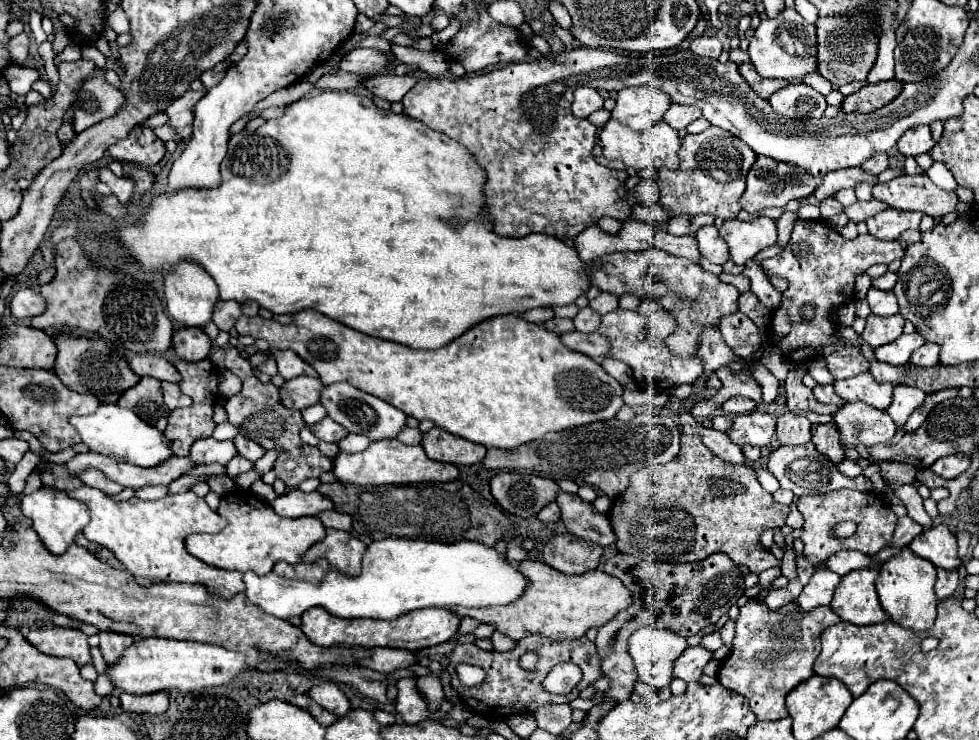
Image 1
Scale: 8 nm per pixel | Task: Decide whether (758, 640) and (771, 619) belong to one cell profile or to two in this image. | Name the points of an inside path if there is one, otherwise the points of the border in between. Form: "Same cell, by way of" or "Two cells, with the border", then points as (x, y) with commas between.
Same cell, by way of (758, 641)

